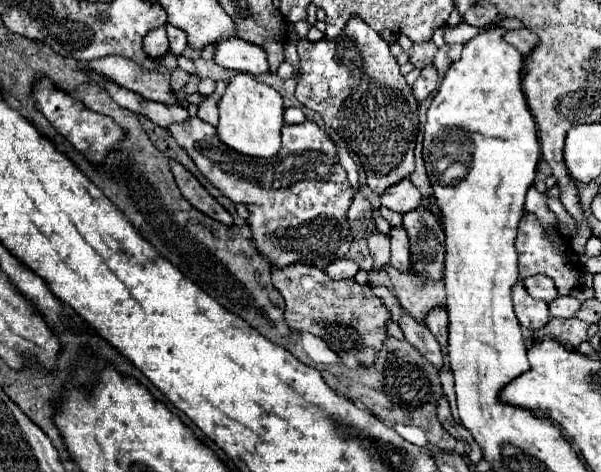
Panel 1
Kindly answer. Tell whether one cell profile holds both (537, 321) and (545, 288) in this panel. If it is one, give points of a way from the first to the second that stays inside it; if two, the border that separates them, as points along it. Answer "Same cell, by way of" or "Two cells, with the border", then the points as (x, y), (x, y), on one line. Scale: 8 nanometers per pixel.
Two cells, with the border (523, 279), (523, 285), (526, 287), (526, 290), (530, 293), (530, 296), (533, 296), (538, 300), (545, 300), (548, 303)

